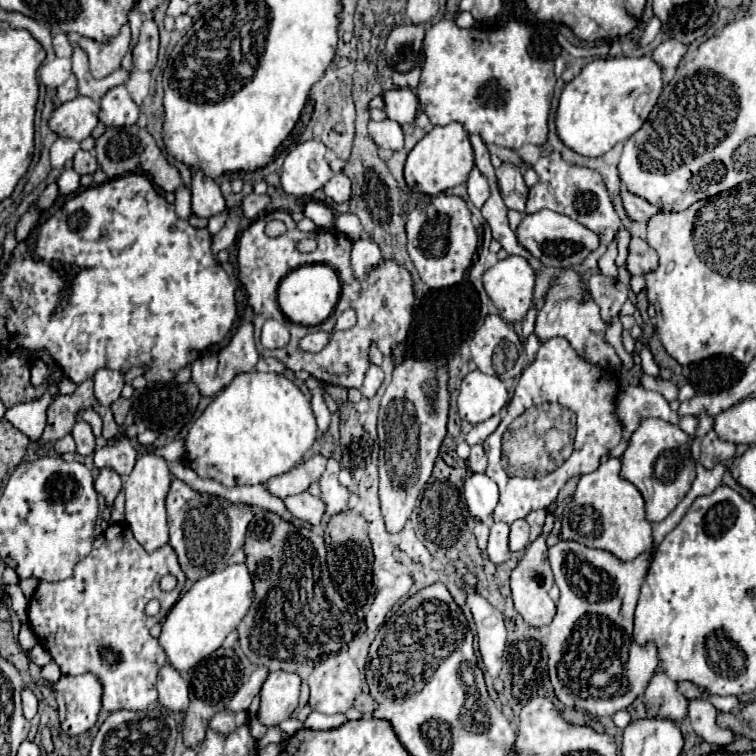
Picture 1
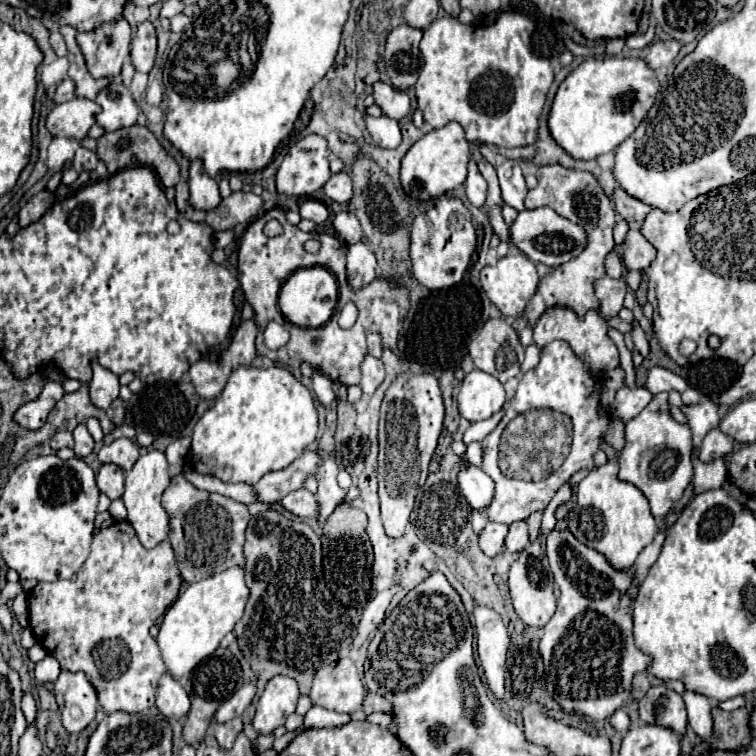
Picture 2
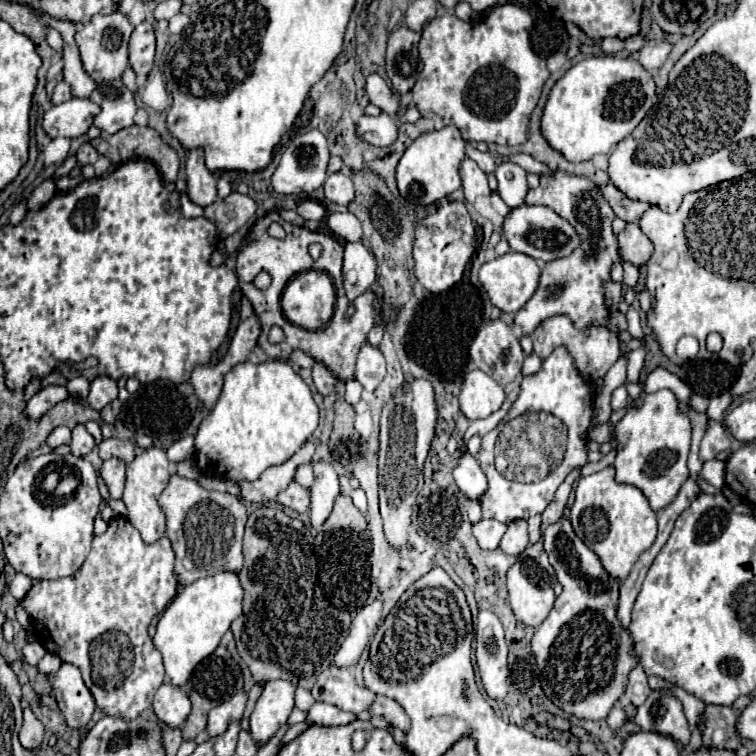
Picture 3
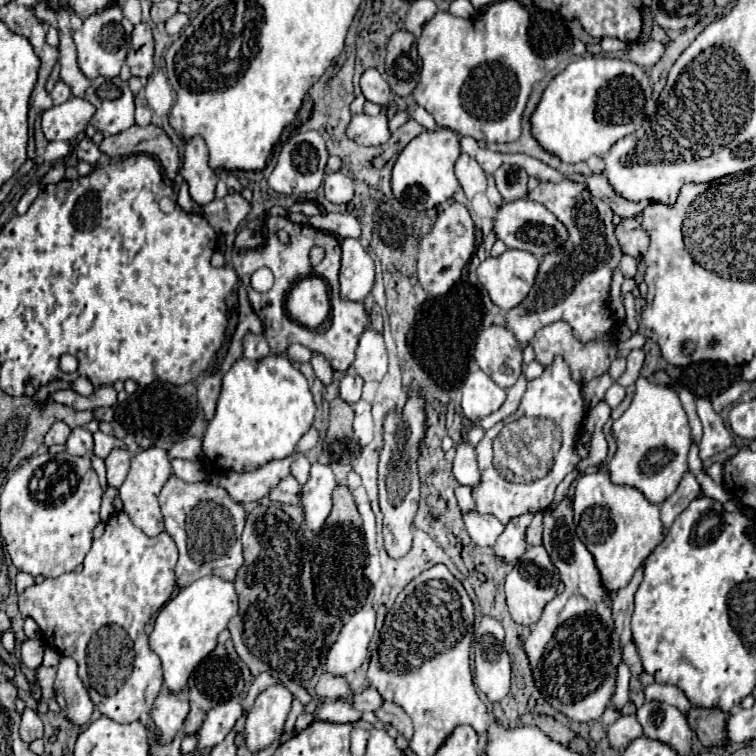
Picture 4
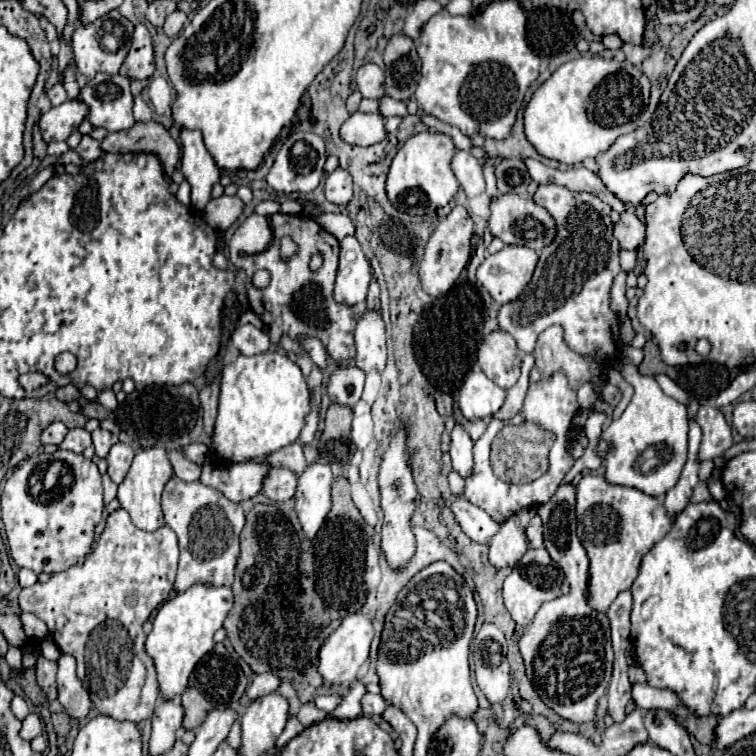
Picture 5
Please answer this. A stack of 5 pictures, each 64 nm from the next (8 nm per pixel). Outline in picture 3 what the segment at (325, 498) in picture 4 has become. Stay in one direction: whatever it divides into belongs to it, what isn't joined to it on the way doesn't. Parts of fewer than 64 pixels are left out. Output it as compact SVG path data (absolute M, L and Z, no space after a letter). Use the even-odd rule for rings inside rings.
M316 462L314 466L314 484L310 488L310 524L320 528L332 512L334 498L340 494L338 474L330 462Z

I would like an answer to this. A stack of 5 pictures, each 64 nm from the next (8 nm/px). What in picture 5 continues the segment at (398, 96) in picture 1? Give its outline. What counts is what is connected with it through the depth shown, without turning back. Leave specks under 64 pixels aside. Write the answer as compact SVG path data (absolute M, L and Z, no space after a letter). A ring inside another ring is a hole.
M372 62L358 68L354 82L364 98L380 100L384 96L384 70Z

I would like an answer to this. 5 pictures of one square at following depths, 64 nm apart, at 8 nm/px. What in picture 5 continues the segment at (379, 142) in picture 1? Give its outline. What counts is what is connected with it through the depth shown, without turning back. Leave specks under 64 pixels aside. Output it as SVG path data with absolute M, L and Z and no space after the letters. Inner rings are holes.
M352 114L342 126L340 126L340 138L348 144L356 146L372 146L386 138L384 130L384 118L380 114Z

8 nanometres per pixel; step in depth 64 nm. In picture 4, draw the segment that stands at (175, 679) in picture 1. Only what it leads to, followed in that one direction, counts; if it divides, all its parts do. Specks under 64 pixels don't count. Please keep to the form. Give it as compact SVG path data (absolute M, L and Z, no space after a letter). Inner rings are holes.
M162 690L158 694L152 710L152 720L154 720L160 744L170 744L174 740L176 732L182 728L188 716L188 710L190 710L188 702L178 694L172 694L168 690Z

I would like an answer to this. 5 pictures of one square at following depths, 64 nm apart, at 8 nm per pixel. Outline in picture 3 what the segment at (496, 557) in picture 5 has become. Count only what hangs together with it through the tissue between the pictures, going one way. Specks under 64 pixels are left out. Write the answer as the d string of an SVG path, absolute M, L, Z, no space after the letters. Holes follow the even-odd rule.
M514 520L512 524L508 524L508 530L500 540L500 550L510 556L520 556L520 552L524 552L526 546L528 546L528 522Z

